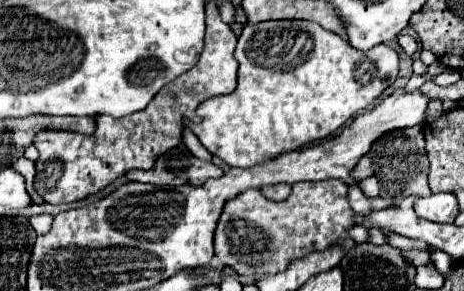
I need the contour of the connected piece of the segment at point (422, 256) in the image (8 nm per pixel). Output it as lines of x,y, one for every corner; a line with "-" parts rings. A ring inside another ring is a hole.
403,251
403,255
409,259
409,263
413,263
415,267
427,265
429,263
429,253
427,251

